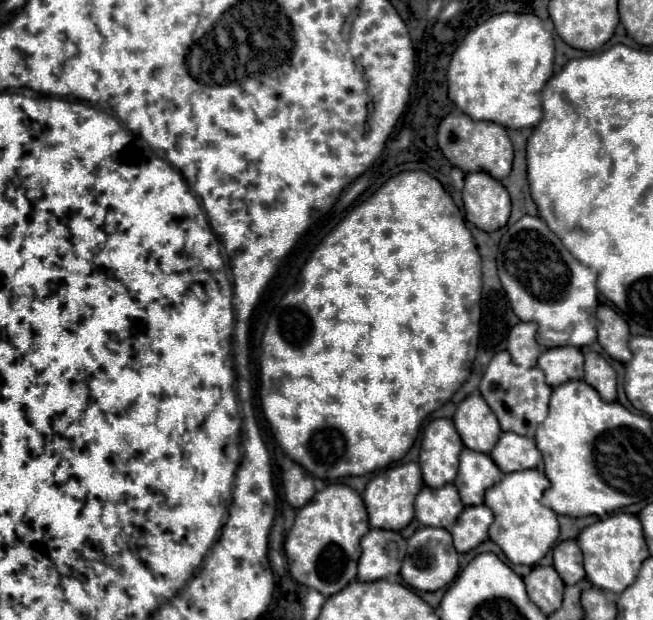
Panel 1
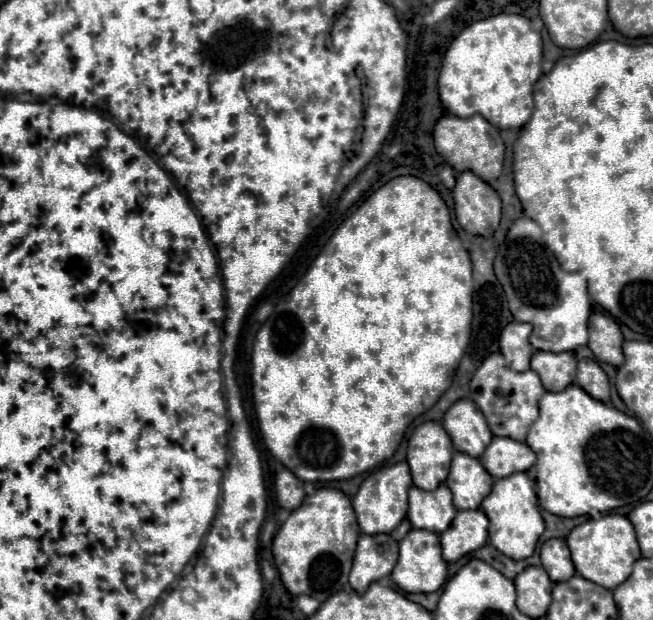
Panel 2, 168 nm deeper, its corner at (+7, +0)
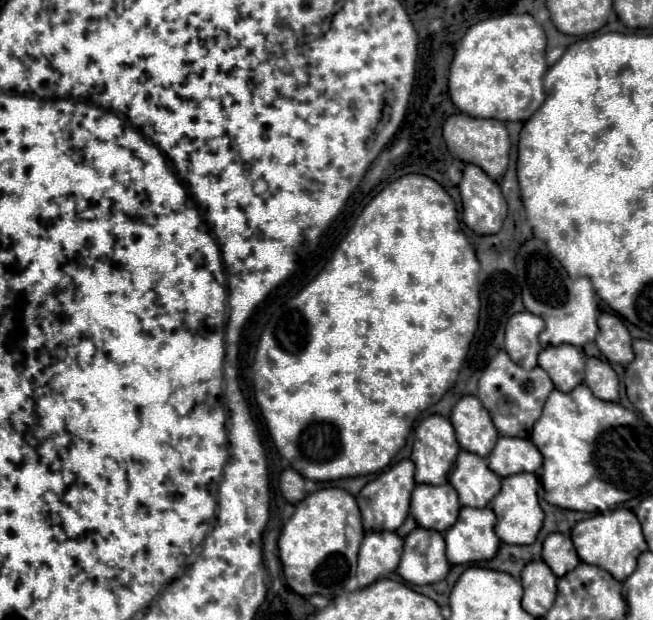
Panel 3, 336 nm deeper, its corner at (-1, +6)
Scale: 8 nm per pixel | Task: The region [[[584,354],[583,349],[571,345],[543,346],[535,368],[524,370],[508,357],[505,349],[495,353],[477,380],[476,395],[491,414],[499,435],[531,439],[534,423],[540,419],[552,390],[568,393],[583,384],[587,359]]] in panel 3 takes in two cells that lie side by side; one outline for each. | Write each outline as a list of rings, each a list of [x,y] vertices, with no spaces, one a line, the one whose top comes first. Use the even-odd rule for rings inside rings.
[[[571,345],[543,346],[537,366],[548,373],[555,389],[568,393],[584,382],[587,359],[584,354],[583,349]]]
[[[500,349],[477,380],[476,395],[491,414],[499,435],[531,439],[534,423],[540,419],[544,403],[552,390],[555,390],[554,383],[540,366],[524,370],[508,357],[505,349]]]

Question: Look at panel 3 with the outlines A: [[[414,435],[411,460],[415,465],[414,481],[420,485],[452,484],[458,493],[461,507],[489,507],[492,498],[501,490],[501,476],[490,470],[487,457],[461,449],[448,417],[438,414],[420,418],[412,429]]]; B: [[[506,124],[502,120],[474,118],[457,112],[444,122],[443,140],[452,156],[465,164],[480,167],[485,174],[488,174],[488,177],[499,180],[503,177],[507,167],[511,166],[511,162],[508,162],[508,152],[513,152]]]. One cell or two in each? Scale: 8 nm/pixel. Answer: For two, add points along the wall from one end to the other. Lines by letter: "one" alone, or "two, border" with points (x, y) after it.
A: two, border (460, 448), (456, 455), (454, 466), (448, 475), (449, 482)
B: one

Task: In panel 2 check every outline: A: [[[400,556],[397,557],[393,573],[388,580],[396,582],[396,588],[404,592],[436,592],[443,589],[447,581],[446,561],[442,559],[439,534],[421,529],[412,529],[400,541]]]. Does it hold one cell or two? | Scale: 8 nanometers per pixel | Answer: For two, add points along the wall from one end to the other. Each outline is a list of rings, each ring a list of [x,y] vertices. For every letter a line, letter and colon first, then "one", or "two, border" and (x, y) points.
A: one

